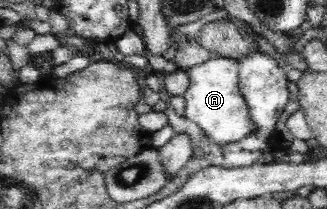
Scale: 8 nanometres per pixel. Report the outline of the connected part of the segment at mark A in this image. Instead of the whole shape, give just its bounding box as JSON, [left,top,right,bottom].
[184,56,253,145]

